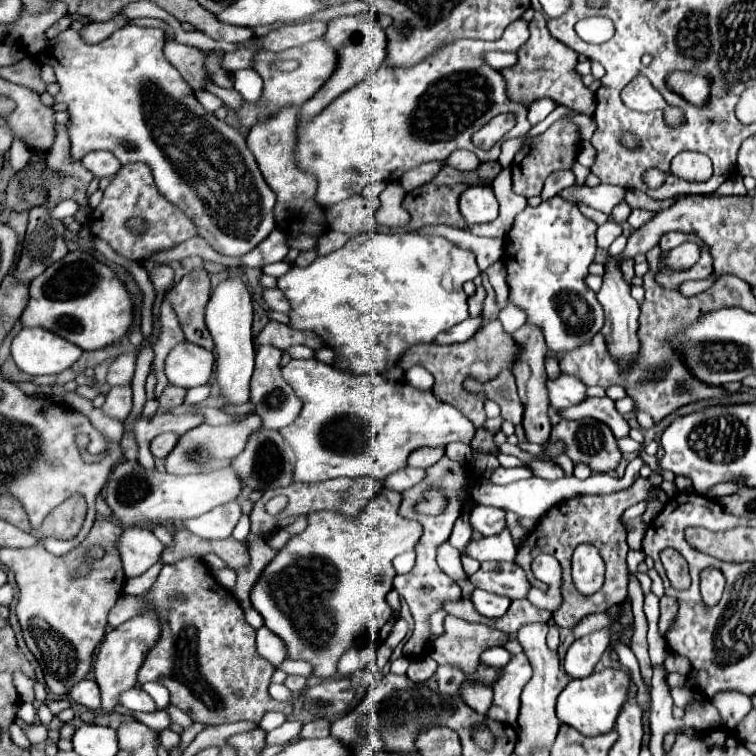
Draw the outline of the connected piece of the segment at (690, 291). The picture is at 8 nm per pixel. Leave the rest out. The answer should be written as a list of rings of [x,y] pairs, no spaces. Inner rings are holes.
[[[709,276],[708,278],[703,280],[686,281],[680,286],[680,292],[684,296],[690,297],[703,291],[706,291],[706,289],[709,289],[712,286],[713,282],[713,276]]]

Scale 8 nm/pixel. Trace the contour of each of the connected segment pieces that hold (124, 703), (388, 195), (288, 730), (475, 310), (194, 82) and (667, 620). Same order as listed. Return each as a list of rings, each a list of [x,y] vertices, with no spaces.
[[[132,687],[132,689],[124,691],[118,699],[118,705],[128,709],[128,711],[156,711],[154,701],[138,687]]]
[[[388,183],[380,195],[380,207],[376,211],[376,223],[386,227],[404,227],[410,221],[410,213],[404,209],[406,191],[398,183]]]
[[[284,721],[280,727],[266,733],[266,745],[284,745],[300,735],[300,721]]]
[[[478,287],[478,289],[476,289],[476,295],[468,299],[468,313],[470,313],[470,317],[482,315],[484,299],[486,299],[486,291],[484,291],[484,287]]]
[[[166,37],[164,55],[166,55],[166,61],[180,71],[180,75],[186,79],[186,83],[192,89],[202,89],[202,81],[204,81],[204,77],[208,77],[208,71],[202,67],[204,53],[200,49],[180,45],[174,39]]]
[[[664,595],[664,597],[660,599],[660,623],[658,623],[660,635],[664,635],[664,633],[668,631],[668,627],[672,625],[674,615],[676,615],[676,601],[674,601],[672,597],[666,597],[666,595]]]

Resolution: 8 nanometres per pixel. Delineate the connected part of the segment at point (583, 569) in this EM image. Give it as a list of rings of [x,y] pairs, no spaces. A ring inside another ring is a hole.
[[[580,545],[572,555],[572,577],[584,595],[596,593],[604,583],[604,561],[594,545]]]

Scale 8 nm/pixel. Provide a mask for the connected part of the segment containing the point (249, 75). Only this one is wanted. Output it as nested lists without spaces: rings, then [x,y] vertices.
[[[242,69],[234,71],[234,89],[246,99],[246,101],[258,101],[262,95],[262,79],[254,69]]]

